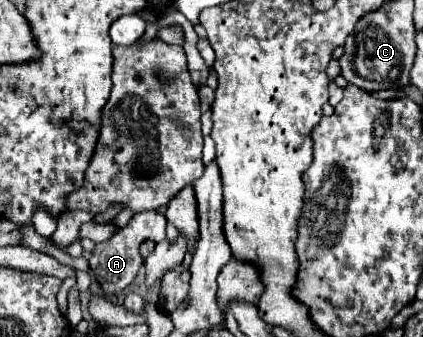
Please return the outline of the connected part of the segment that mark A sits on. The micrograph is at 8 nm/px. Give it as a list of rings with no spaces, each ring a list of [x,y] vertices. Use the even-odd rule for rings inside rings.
[[[147,210],[147,212],[135,214],[131,218],[131,222],[125,228],[119,228],[117,234],[109,242],[95,246],[95,252],[89,256],[89,268],[93,270],[95,278],[101,282],[105,292],[115,294],[133,282],[139,268],[143,266],[143,258],[139,254],[141,242],[145,242],[145,240],[161,242],[165,238],[165,228],[167,228],[167,218],[163,214],[159,214],[157,210]]]

